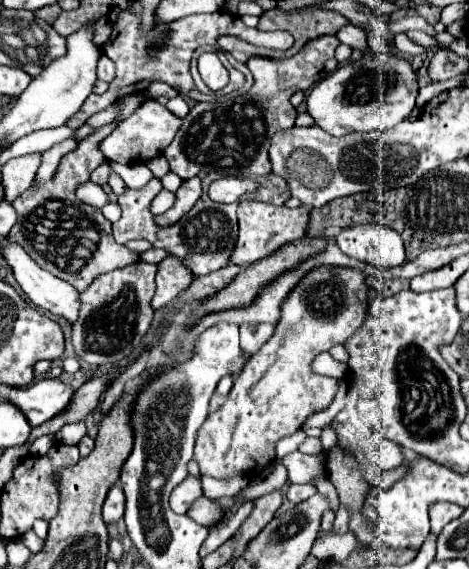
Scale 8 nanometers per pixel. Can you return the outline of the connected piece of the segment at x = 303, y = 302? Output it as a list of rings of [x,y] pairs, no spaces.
[[[320,267],[316,271],[310,271],[298,283],[292,295],[284,301],[282,319],[276,325],[272,339],[252,355],[250,363],[236,377],[228,401],[218,411],[208,415],[208,419],[202,423],[196,435],[194,461],[198,463],[202,476],[226,479],[236,473],[252,475],[254,469],[260,471],[268,467],[274,459],[276,441],[296,433],[310,415],[324,411],[332,403],[338,391],[338,381],[314,375],[310,371],[310,363],[318,353],[328,351],[338,343],[344,343],[344,339],[348,339],[348,335],[352,335],[352,331],[356,331],[360,323],[364,323],[366,309],[368,309],[368,285],[360,271]]]

